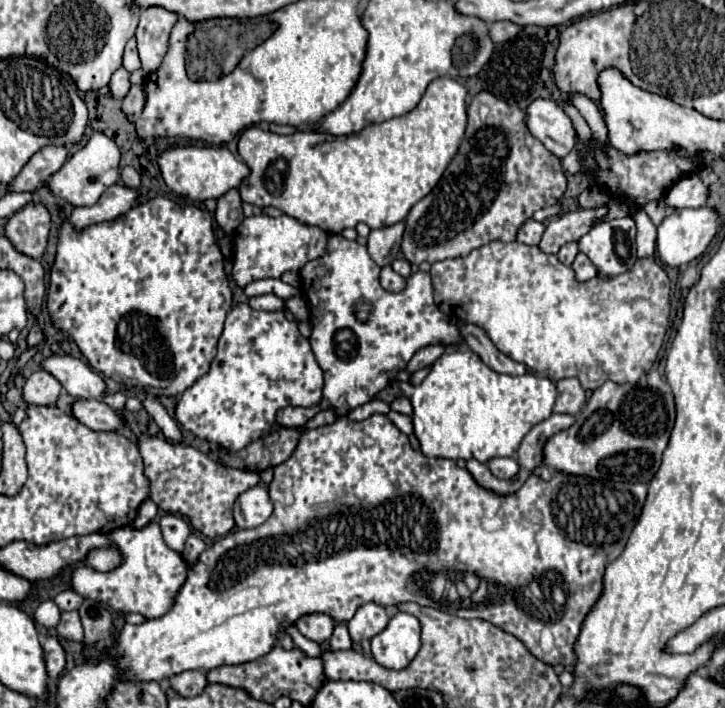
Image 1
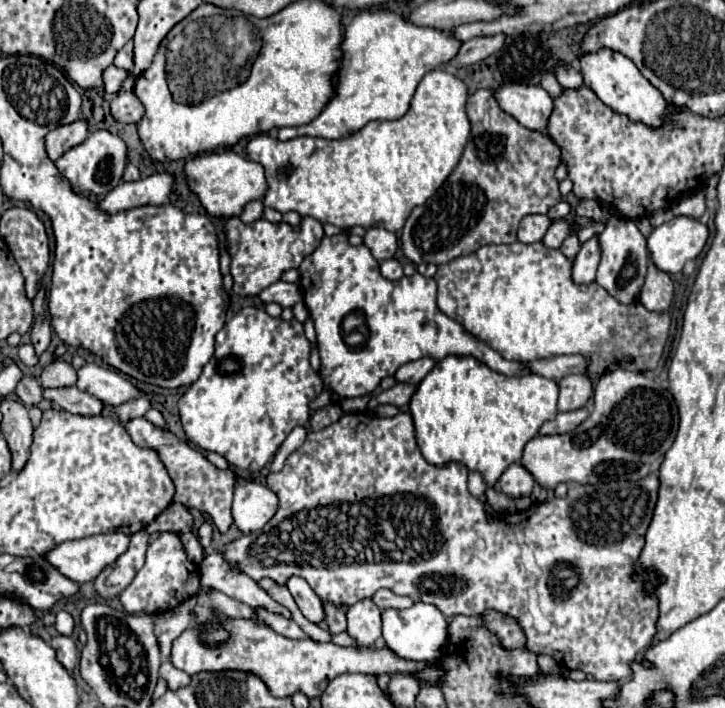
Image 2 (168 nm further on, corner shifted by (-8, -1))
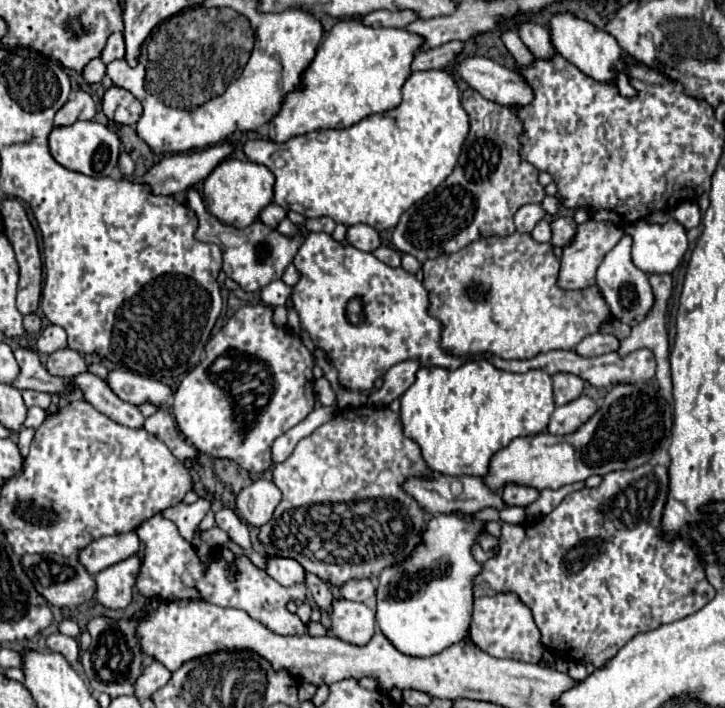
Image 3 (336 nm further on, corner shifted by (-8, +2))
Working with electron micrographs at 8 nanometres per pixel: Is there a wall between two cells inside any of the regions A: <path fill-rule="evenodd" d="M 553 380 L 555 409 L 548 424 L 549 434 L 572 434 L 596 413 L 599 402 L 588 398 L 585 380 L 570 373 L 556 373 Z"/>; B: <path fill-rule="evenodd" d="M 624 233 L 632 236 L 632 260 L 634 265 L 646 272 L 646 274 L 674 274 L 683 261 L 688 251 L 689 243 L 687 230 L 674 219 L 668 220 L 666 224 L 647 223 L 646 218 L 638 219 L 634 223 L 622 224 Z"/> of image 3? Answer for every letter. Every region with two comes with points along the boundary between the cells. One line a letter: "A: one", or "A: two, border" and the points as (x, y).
A: two, border (585, 393), (568, 403), (555, 407)
B: one

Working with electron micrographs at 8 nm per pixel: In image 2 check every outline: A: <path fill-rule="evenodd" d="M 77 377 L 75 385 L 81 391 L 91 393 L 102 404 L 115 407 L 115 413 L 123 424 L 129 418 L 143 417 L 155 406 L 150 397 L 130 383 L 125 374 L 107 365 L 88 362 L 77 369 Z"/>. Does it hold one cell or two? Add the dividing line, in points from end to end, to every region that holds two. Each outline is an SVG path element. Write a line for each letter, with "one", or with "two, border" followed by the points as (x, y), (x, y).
A: two, border (145, 395), (119, 404), (115, 408)

